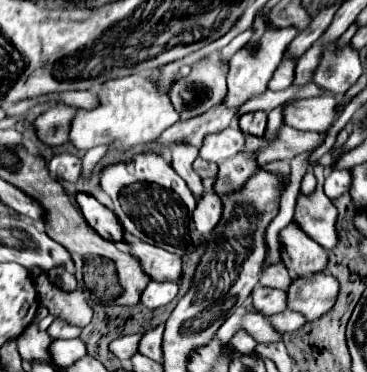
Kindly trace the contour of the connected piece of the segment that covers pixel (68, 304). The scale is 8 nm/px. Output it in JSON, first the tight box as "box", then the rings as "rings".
{"box":[35,274,93,328],"rings":[[[45,274],[35,280],[39,304],[43,304],[53,318],[59,318],[71,326],[85,328],[93,318],[93,308],[87,304],[87,296],[81,288],[75,292],[63,292],[53,286]]]}

